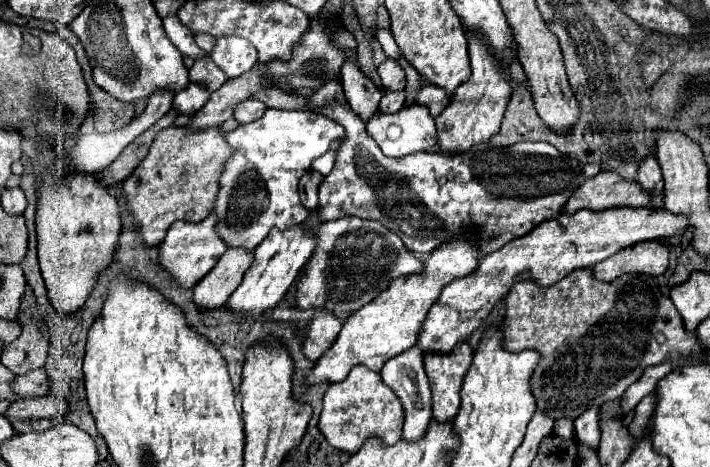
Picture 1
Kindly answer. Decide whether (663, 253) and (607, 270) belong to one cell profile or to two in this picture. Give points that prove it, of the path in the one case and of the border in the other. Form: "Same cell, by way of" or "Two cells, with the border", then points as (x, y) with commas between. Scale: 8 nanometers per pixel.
Same cell, by way of (653, 258)

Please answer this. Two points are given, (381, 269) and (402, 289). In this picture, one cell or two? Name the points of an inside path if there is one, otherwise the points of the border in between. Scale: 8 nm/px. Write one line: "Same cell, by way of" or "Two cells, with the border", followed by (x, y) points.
Two cells, with the border (373, 300), (377, 299), (381, 292), (389, 288), (389, 284), (392, 281), (401, 279), (401, 276), (407, 277), (424, 272)

